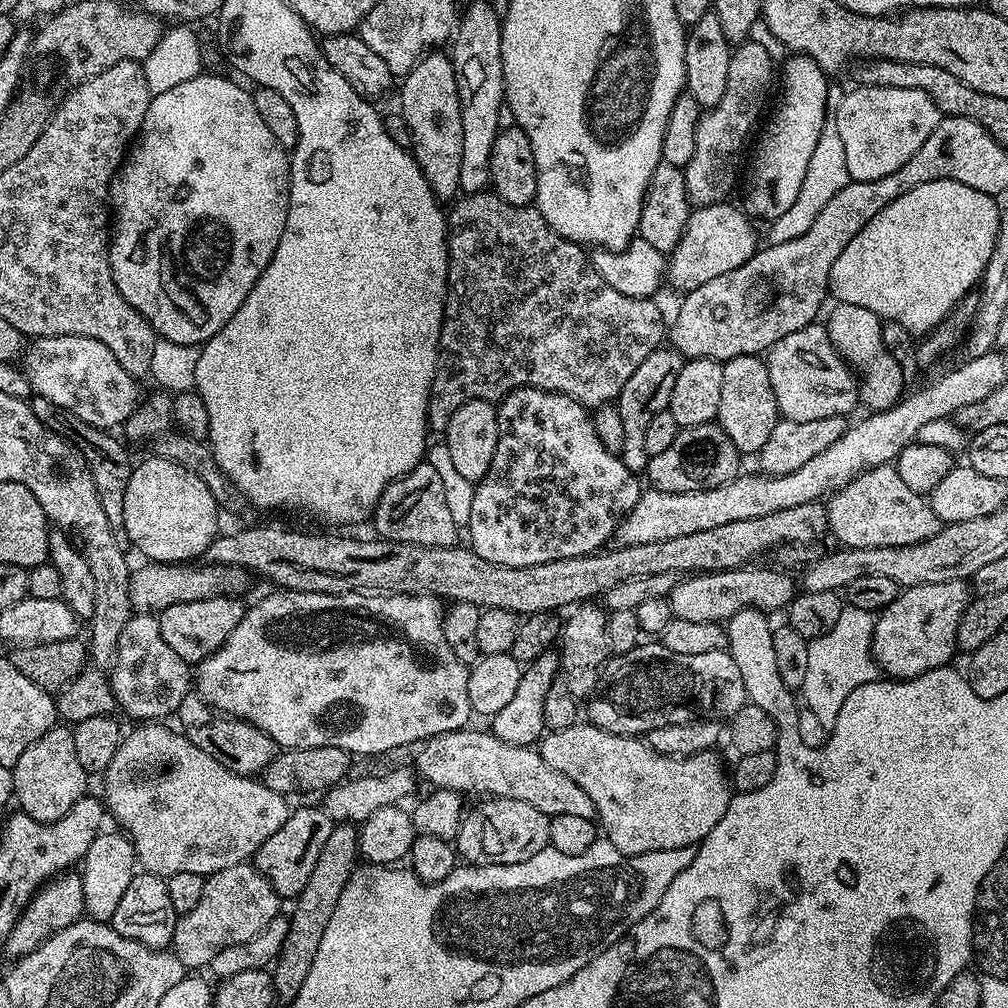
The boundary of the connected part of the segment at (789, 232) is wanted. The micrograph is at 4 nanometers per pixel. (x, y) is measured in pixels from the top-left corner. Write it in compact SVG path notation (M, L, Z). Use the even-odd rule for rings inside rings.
M829 118L824 121L822 138L818 138L818 146L814 146L814 154L810 157L810 162L806 166L806 179L802 181L802 191L798 194L798 199L782 218L771 221L768 232L768 240L774 244L790 242L792 238L798 238L814 226L814 218L822 214L822 209L826 207L826 202L838 194L849 183L848 171L846 170L846 150L842 146L842 138L838 134L838 126L835 119Z

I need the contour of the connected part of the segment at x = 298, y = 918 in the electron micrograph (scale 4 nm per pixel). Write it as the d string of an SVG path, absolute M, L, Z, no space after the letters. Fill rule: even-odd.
M333 823L330 838L326 838L322 851L318 853L318 862L314 862L310 879L306 881L306 886L302 886L299 896L295 897L296 909L290 912L286 942L271 969L277 1001L295 1001L302 990L302 982L306 982L306 974L310 974L314 954L318 954L318 945L322 943L326 922L330 922L334 906L338 906L338 898L342 898L342 890L346 890L353 872L356 871L359 856L360 834L357 825Z

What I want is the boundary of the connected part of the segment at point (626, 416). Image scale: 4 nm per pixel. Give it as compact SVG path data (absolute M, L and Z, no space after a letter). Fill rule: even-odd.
M661 346L650 354L630 374L630 379L626 381L626 386L622 386L620 395L615 401L617 410L622 414L622 423L625 440L622 442L622 450L619 458L626 467L637 474L643 473L648 467L650 457L646 454L646 429L648 424L654 419L654 414L662 414L668 411L670 393L674 390L674 381L678 378L678 370L682 370L685 357L681 356L675 348L671 346Z

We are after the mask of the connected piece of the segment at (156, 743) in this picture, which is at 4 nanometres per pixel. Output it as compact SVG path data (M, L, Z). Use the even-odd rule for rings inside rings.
M144 722L132 733L125 735L121 739L118 750L114 754L114 758L110 762L110 766L102 773L104 780L104 792L102 791L102 799L106 805L106 812L109 817L112 816L117 820L119 827L123 829L129 840L131 840L139 867L145 872L153 872L156 876L165 878L174 874L198 874L202 877L209 877L213 872L218 870L226 870L226 866L234 866L251 861L256 855L258 846L262 846L262 842L266 842L266 838L270 838L270 834L274 834L274 830L278 830L278 826L282 826L282 822L286 822L290 811L289 801L281 792L270 790L259 779L250 776L239 776L230 770L226 770L226 766L222 766L222 762L210 758L210 754L206 754L206 750L198 750L198 746L194 746L194 742L190 742L184 736L184 733L175 727L167 728L164 722Z

